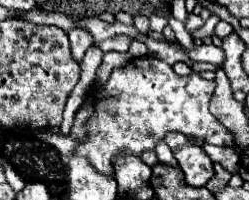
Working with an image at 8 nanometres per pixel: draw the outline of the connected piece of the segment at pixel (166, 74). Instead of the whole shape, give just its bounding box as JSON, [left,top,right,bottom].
[71,57,233,175]

